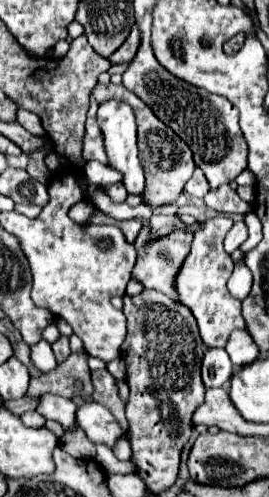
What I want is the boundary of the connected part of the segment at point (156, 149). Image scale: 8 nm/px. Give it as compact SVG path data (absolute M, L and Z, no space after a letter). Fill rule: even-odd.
M96 85L92 91L92 97L102 103L108 101L108 97L112 99L124 99L126 103L132 105L134 113L136 113L136 125L138 125L138 151L140 151L140 161L146 173L146 187L144 187L144 203L152 209L156 207L164 207L164 205L172 205L180 193L184 191L184 183L192 177L194 173L194 159L190 153L190 147L168 127L164 125L154 113L152 109L140 101L134 93L130 93L128 89L124 89L122 85Z

